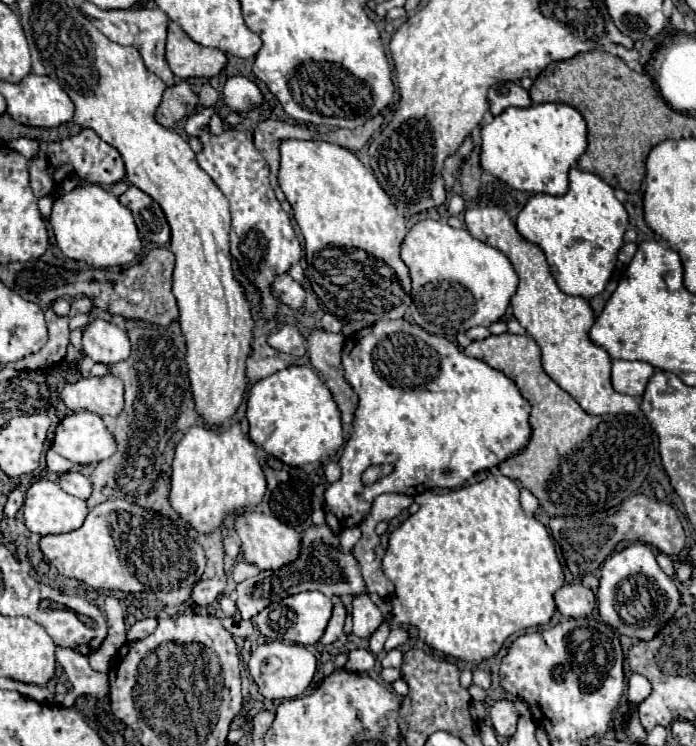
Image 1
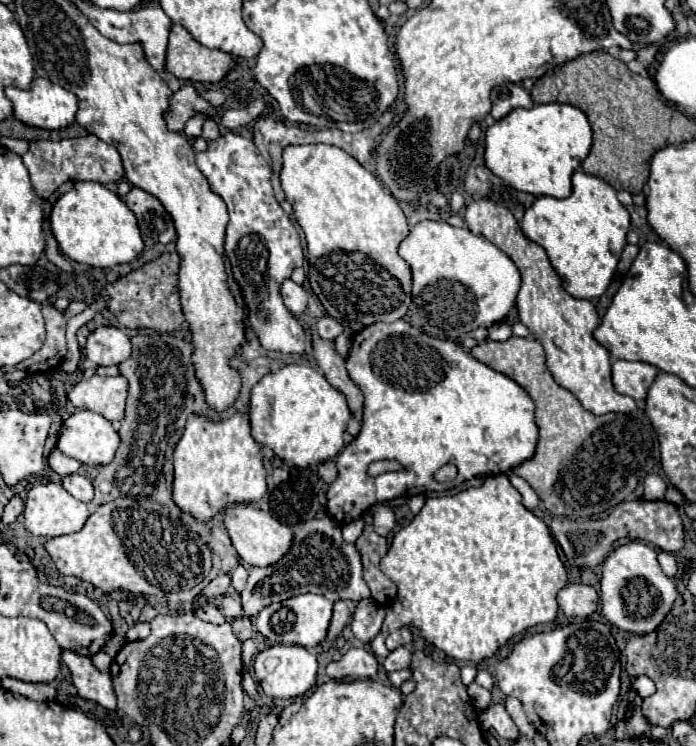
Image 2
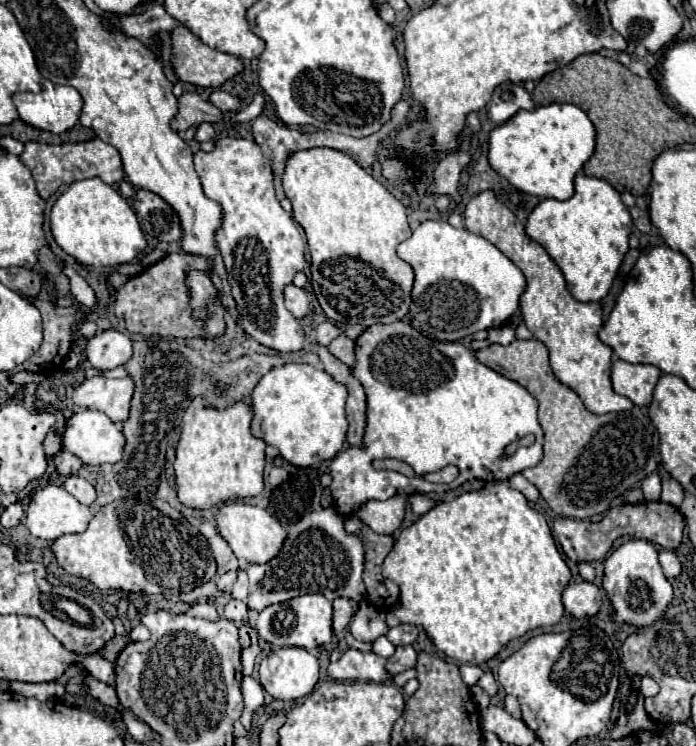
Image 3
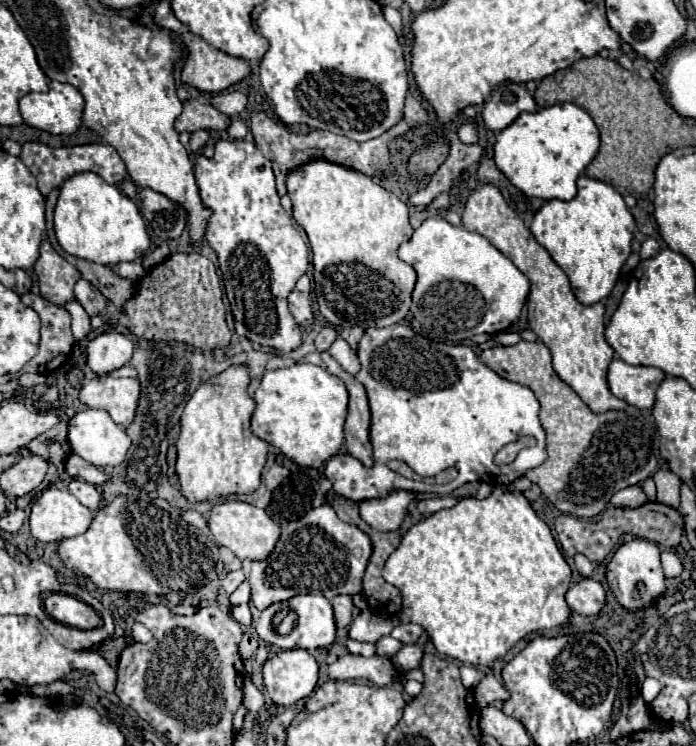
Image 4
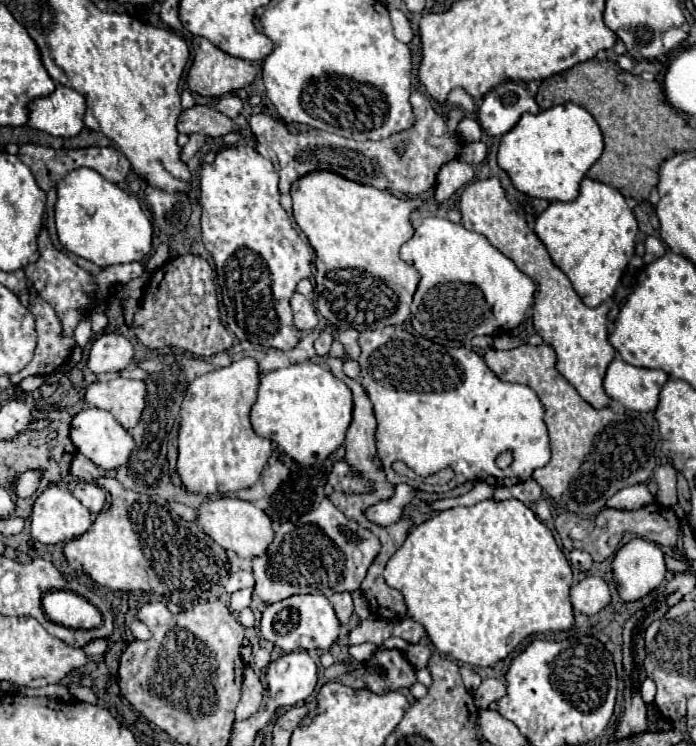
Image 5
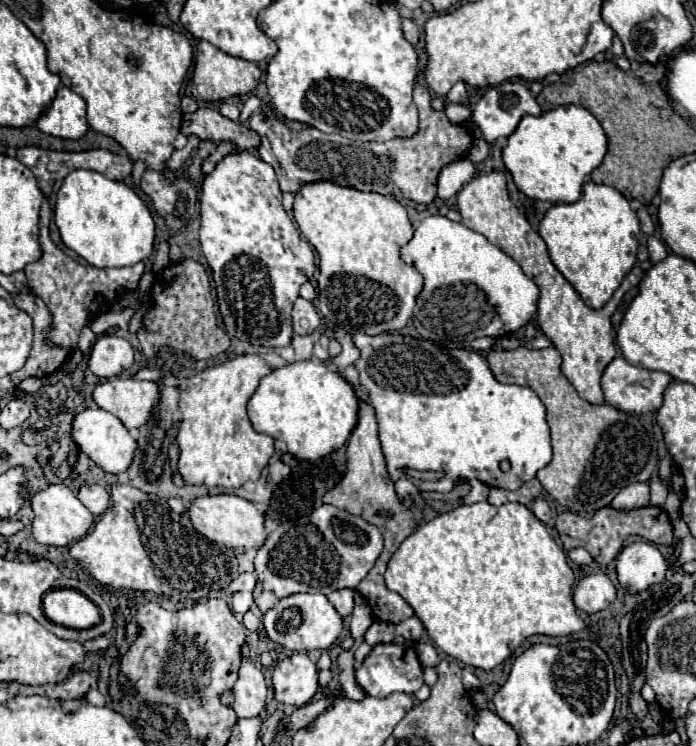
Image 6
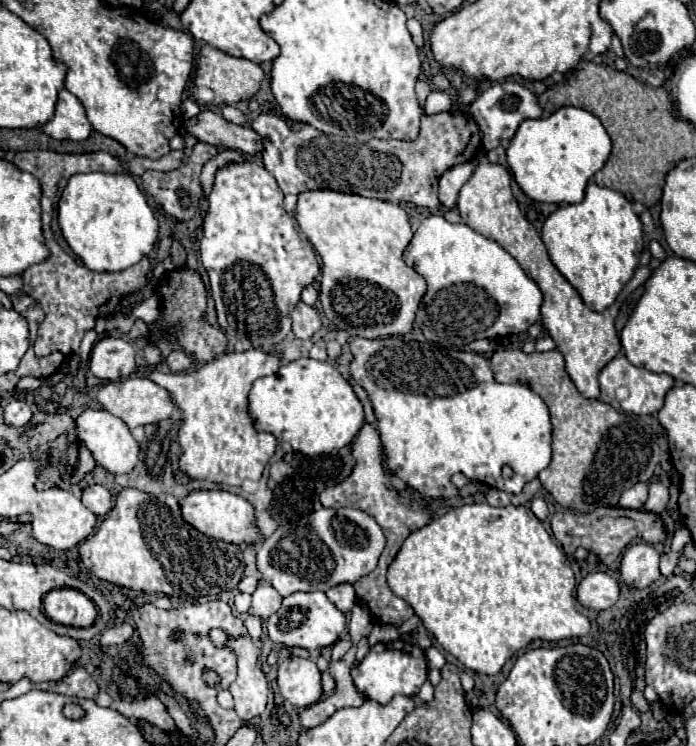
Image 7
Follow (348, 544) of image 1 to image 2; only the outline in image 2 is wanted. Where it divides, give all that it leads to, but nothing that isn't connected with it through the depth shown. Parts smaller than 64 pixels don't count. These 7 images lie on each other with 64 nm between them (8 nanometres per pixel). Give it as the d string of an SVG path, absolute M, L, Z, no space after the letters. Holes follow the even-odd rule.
M356 518L356 520L348 522L348 524L344 524L344 526L342 526L344 540L346 540L346 542L356 542L356 538L358 538L360 532L362 532L362 528L364 528L364 520L362 520L362 518Z

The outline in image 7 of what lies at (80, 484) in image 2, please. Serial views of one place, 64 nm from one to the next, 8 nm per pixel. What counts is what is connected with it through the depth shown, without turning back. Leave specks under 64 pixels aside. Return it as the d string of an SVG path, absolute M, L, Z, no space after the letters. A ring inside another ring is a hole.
M88 486L82 492L82 504L96 516L106 516L112 510L112 494L104 486Z

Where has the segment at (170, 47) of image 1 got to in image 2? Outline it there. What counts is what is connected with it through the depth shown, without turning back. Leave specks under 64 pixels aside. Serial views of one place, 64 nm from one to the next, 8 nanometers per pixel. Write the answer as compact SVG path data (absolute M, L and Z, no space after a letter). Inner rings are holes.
M174 24L170 30L166 68L180 80L216 84L236 68L236 60L226 52L202 46L184 26Z

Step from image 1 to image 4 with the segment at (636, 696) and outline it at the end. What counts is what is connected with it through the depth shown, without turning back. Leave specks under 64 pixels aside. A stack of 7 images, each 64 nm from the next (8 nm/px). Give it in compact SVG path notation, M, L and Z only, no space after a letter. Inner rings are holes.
M646 678L642 684L642 698L646 704L650 704L660 692L660 682L656 678Z

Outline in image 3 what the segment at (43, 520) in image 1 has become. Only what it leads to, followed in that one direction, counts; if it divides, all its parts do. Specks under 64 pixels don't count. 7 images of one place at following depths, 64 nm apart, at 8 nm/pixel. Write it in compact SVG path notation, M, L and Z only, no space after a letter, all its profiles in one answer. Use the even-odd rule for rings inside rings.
M44 486L38 492L32 494L28 510L26 510L26 526L32 532L32 536L36 538L44 538L44 540L56 540L64 534L80 534L88 528L88 522L92 520L92 512L88 506L80 504L72 494L68 494L64 488L60 486Z

